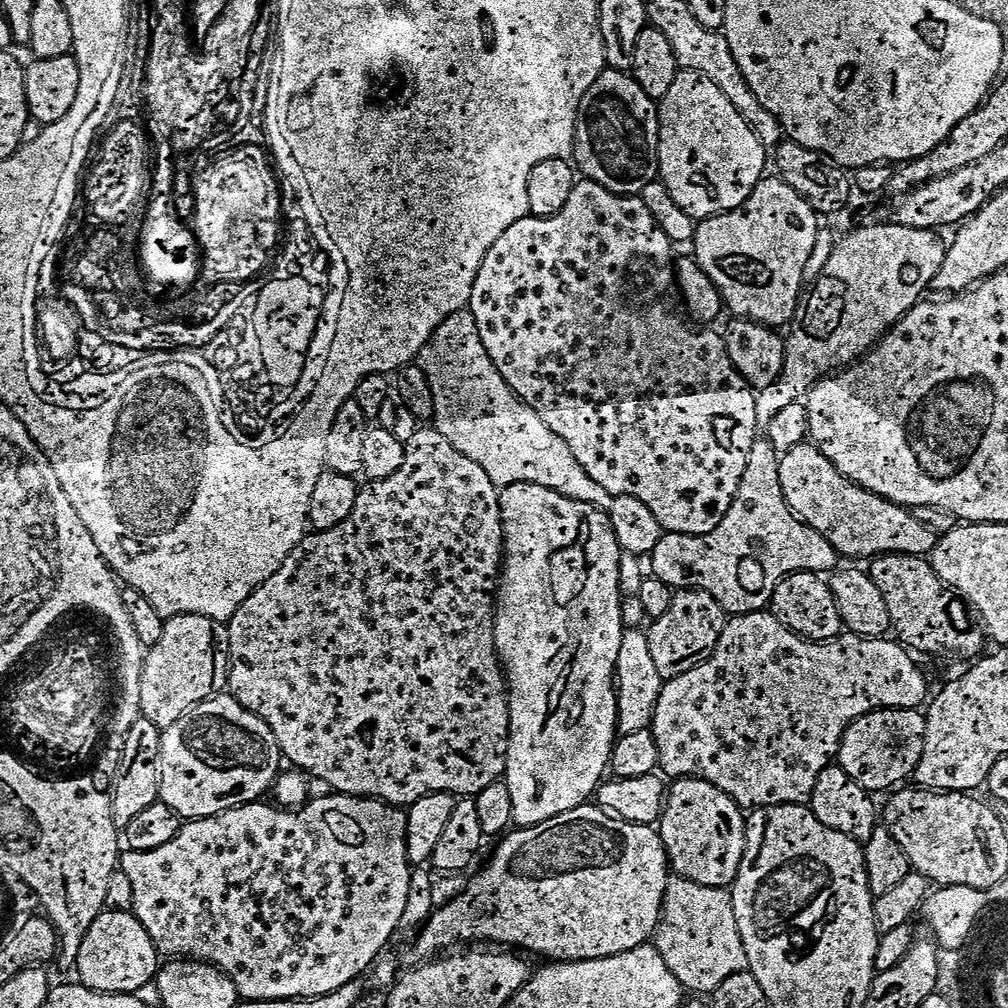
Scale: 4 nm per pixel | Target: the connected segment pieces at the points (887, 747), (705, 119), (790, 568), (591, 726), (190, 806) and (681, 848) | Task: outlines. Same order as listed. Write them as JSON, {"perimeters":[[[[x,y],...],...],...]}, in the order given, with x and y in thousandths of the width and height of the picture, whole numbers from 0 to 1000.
{"perimeters":[[[[874,702],[851,712],[842,720],[833,737],[831,760],[859,785],[880,787],[908,767],[919,732],[918,707],[907,702]]],[[[672,70],[669,85],[661,89],[655,108],[655,174],[654,178],[669,196],[669,200],[688,219],[703,218],[717,210],[735,206],[744,192],[759,178],[758,166],[763,166],[764,151],[752,141],[748,129],[724,101],[724,97],[702,75],[691,71]]],[[[740,462],[740,470],[734,479],[732,490],[714,521],[699,532],[674,532],[664,528],[649,542],[645,553],[646,570],[661,577],[668,585],[686,585],[704,589],[723,612],[739,611],[745,607],[757,607],[765,600],[768,585],[784,569],[809,567],[825,569],[830,566],[831,549],[827,541],[812,526],[799,520],[786,508],[785,502],[776,490],[774,464],[745,464]]],[[[508,480],[496,485],[496,505],[500,519],[500,554],[498,570],[492,593],[492,650],[495,651],[504,677],[504,761],[502,777],[506,784],[506,796],[510,796],[508,816],[512,821],[529,821],[546,812],[562,808],[584,797],[600,773],[605,762],[607,742],[613,733],[611,725],[611,662],[613,645],[617,645],[617,633],[621,626],[617,617],[617,586],[615,587],[615,555],[617,549],[607,529],[602,511],[596,505],[562,494],[542,482]]],[[[219,688],[211,693],[195,698],[193,702],[189,702],[181,712],[177,712],[177,716],[173,716],[173,720],[162,723],[159,732],[159,794],[165,800],[169,800],[169,804],[173,804],[184,814],[203,813],[209,810],[220,808],[224,804],[232,804],[240,801],[241,798],[255,797],[259,792],[267,789],[268,783],[273,779],[276,767],[280,762],[280,751],[277,742],[274,741],[270,725],[264,720],[264,716],[256,713],[251,706],[244,705],[235,694],[228,688]]],[[[675,772],[662,783],[659,806],[655,809],[653,824],[663,848],[666,864],[672,869],[680,869],[692,879],[725,882],[732,871],[736,851],[740,843],[740,810],[734,799],[729,798],[720,787],[709,782],[704,776],[689,772]]]]}

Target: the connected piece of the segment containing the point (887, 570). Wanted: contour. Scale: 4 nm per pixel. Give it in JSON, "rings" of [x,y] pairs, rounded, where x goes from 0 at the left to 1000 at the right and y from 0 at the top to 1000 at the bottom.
{"rings":[[[870,552],[864,557],[863,570],[867,581],[875,585],[875,593],[879,593],[879,605],[883,605],[888,634],[898,643],[909,649],[918,647],[921,651],[968,653],[973,650],[972,642],[978,636],[977,628],[964,620],[957,596],[938,577],[935,577],[935,573],[931,573],[918,553]]]}

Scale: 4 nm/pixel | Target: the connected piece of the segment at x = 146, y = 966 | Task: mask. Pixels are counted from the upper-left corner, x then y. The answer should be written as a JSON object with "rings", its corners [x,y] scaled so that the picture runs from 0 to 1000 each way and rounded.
{"rings":[[[102,904],[99,910],[85,923],[85,931],[81,931],[81,942],[77,942],[77,950],[73,961],[78,975],[94,984],[108,984],[125,988],[142,985],[142,980],[152,975],[161,952],[155,943],[149,927],[145,927],[145,919],[137,915],[131,905]]]}

